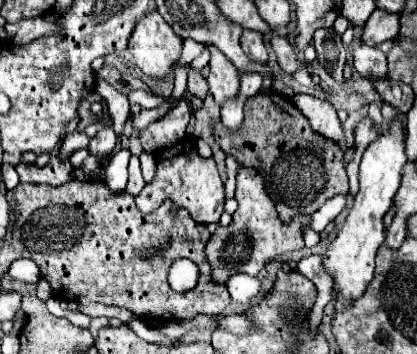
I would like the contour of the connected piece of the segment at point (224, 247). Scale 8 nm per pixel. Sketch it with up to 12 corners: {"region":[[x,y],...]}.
{"region":[[236,170],[230,226],[206,246],[212,276],[256,276],[268,260],[304,248],[310,216],[280,222],[264,180]]}

